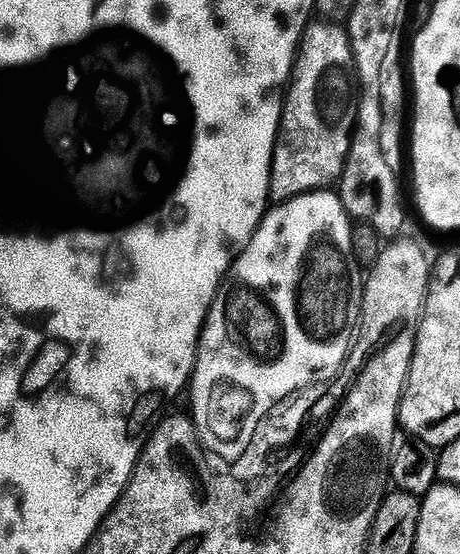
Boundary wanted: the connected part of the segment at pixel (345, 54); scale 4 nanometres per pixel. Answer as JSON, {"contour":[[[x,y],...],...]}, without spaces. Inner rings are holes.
{"contour":[[[319,19],[315,22],[308,24],[307,28],[303,31],[303,39],[299,42],[297,50],[297,56],[295,59],[295,67],[291,71],[291,79],[285,89],[285,96],[283,102],[283,116],[279,119],[279,138],[275,141],[275,154],[271,160],[271,196],[270,200],[275,203],[282,203],[285,201],[292,201],[294,197],[300,197],[306,193],[317,193],[326,190],[328,187],[334,186],[338,182],[339,178],[343,176],[343,168],[341,163],[347,162],[347,157],[341,151],[341,147],[335,147],[335,139],[331,135],[331,125],[356,125],[357,118],[359,116],[360,107],[360,81],[356,74],[355,56],[351,50],[351,38],[347,36],[346,28],[342,24],[336,23],[331,19]],[[325,67],[331,67],[331,95],[315,95],[315,81],[319,77],[319,73],[325,69]],[[315,101],[321,101],[321,103],[331,103],[331,107],[323,107],[323,111],[319,111],[319,105],[315,105]]]}

